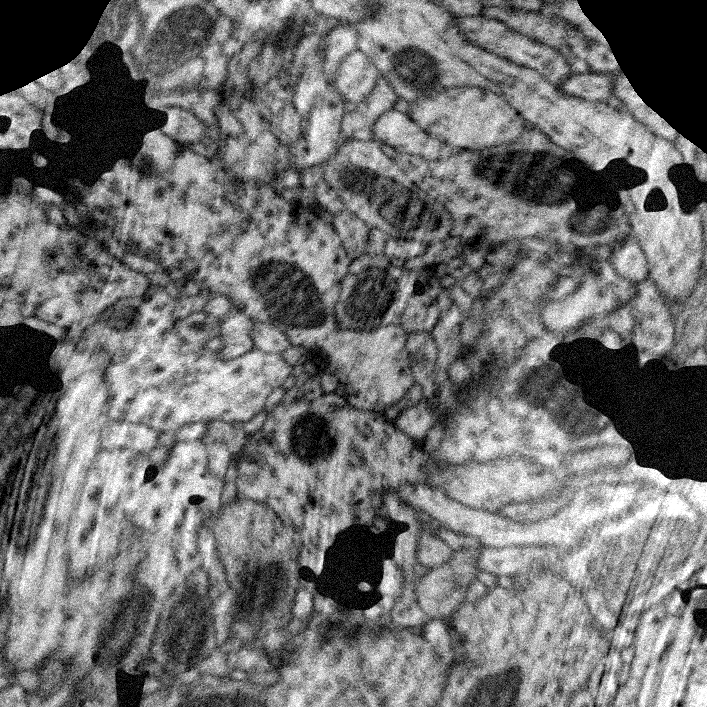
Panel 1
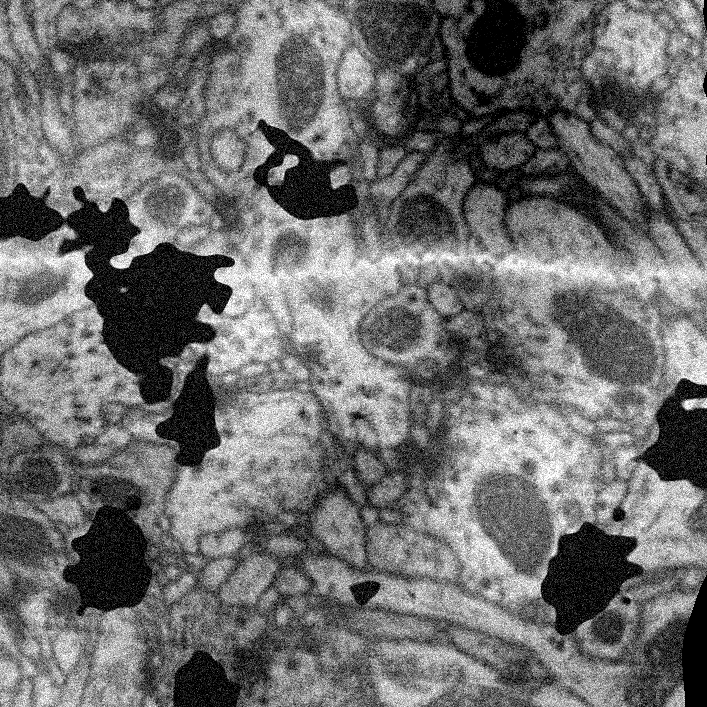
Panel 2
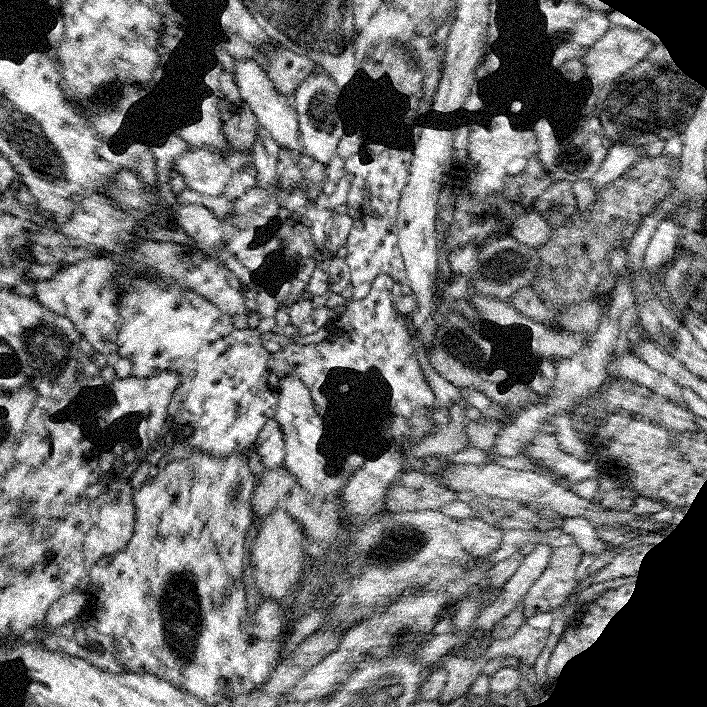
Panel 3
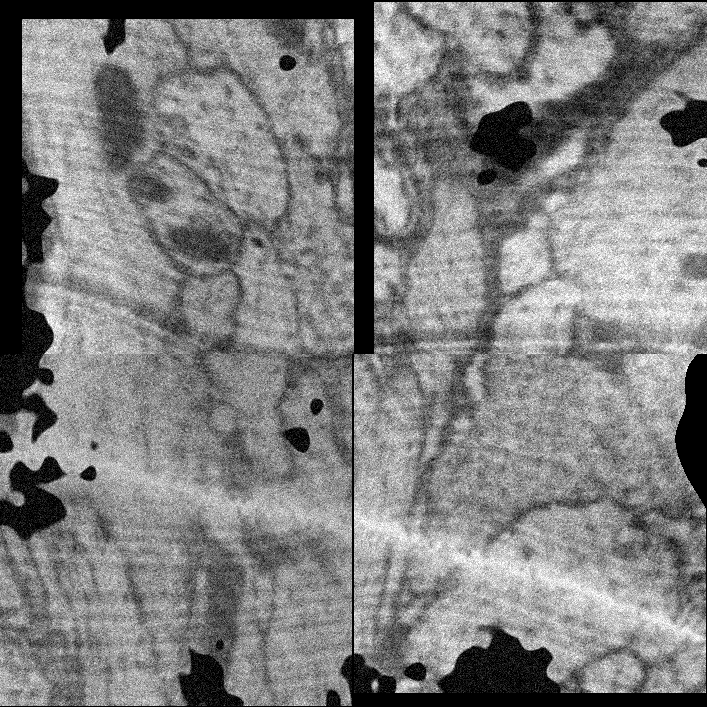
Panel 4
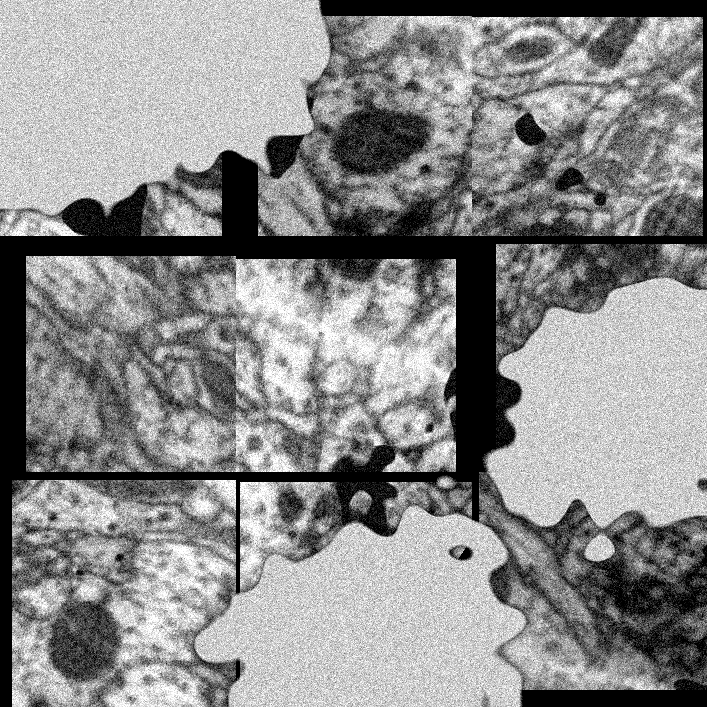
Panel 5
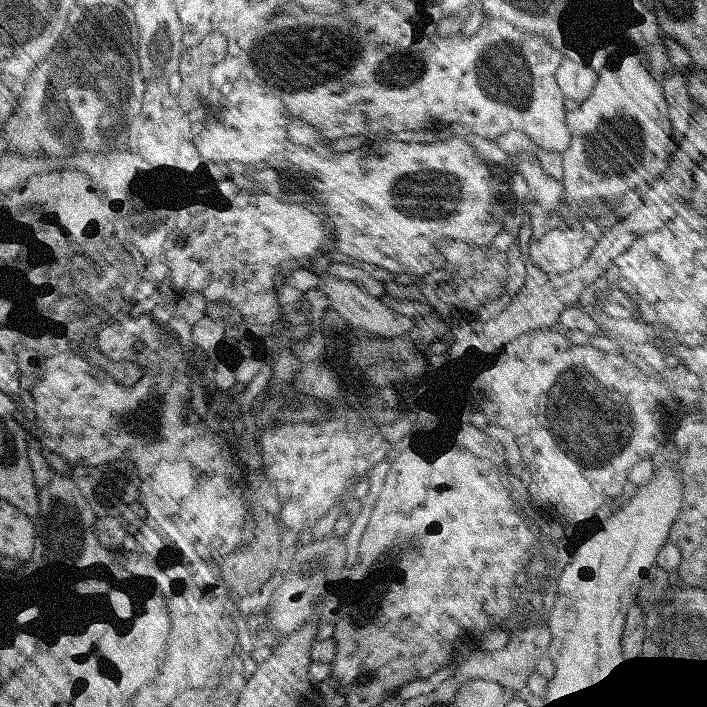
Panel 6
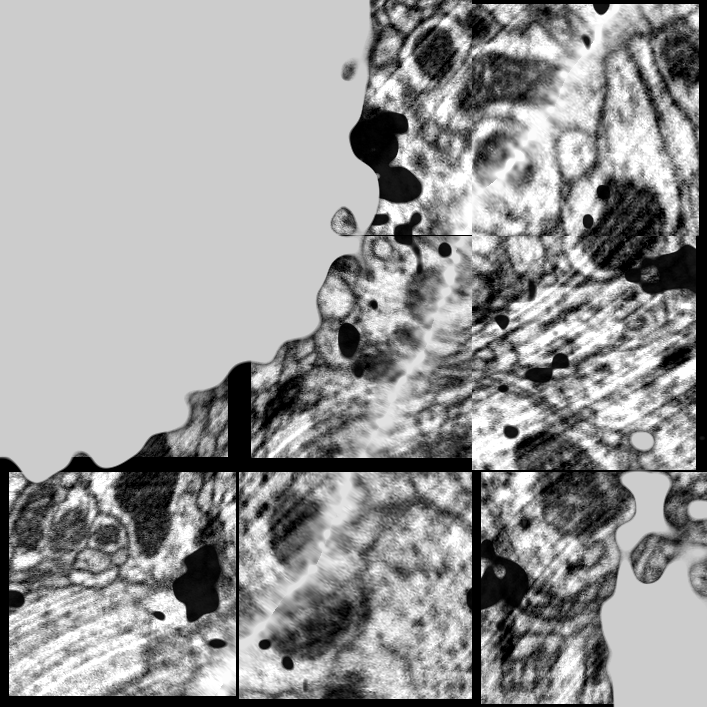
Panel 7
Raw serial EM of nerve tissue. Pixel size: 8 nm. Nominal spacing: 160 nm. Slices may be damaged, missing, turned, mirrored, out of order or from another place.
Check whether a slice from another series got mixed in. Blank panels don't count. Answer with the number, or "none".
4

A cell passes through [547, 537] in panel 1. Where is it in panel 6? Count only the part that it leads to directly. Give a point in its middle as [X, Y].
[364, 311]

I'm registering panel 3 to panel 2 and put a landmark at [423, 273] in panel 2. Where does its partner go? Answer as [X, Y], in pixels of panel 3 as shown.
[103, 375]

